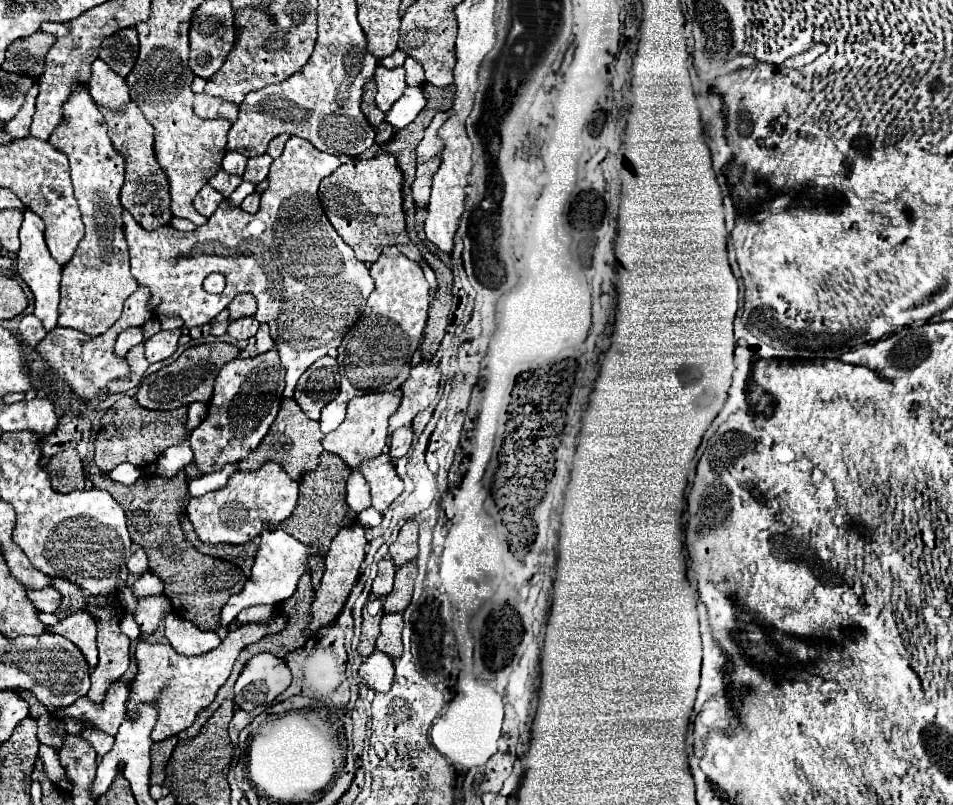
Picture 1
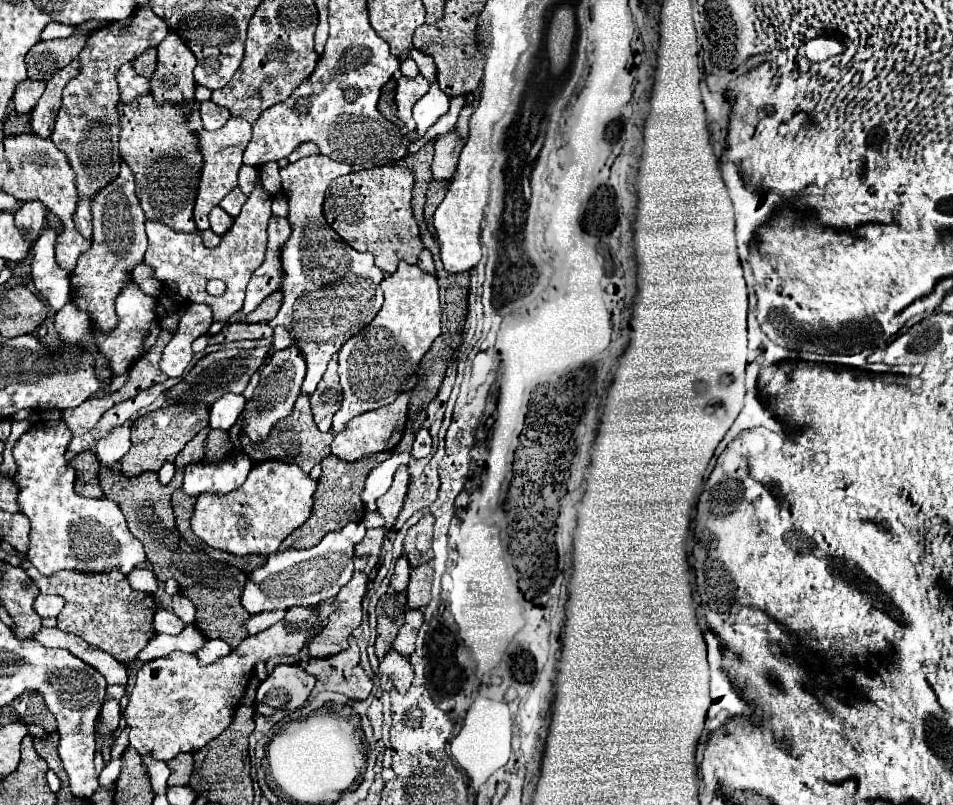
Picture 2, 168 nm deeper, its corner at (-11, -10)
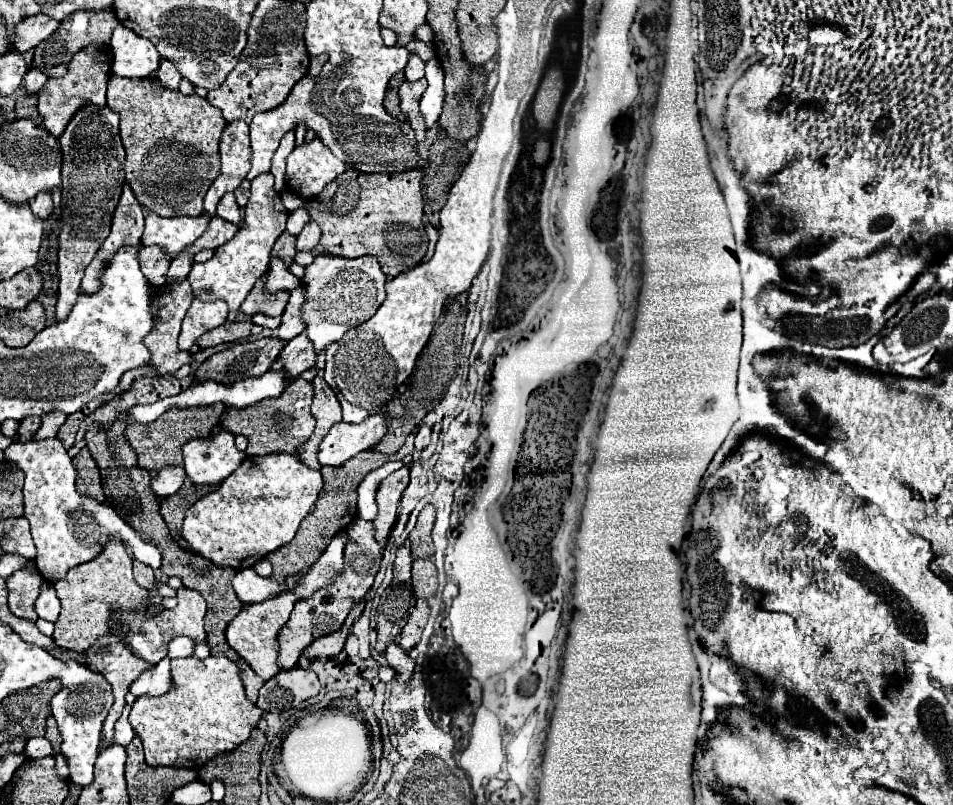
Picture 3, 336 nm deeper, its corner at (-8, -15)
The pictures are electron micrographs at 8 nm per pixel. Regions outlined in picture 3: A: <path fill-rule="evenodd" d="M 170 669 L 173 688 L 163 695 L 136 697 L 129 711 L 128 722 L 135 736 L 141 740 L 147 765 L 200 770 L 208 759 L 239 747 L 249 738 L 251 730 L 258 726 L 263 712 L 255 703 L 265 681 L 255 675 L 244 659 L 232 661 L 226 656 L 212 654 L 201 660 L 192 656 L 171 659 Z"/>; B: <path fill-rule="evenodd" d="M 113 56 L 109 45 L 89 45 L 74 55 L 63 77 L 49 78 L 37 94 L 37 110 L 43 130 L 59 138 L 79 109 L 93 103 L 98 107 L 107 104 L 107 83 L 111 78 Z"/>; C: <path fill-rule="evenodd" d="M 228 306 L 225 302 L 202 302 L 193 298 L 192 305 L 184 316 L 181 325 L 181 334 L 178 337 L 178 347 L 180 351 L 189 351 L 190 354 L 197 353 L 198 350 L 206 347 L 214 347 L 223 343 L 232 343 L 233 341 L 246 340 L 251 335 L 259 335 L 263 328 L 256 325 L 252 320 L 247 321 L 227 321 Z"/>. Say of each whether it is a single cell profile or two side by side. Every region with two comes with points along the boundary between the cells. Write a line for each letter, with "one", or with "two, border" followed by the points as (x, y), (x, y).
A: two, border (237, 661), (241, 670), (240, 675), (245, 695), (254, 704)
B: one
C: two, border (226, 321), (203, 334), (189, 350)

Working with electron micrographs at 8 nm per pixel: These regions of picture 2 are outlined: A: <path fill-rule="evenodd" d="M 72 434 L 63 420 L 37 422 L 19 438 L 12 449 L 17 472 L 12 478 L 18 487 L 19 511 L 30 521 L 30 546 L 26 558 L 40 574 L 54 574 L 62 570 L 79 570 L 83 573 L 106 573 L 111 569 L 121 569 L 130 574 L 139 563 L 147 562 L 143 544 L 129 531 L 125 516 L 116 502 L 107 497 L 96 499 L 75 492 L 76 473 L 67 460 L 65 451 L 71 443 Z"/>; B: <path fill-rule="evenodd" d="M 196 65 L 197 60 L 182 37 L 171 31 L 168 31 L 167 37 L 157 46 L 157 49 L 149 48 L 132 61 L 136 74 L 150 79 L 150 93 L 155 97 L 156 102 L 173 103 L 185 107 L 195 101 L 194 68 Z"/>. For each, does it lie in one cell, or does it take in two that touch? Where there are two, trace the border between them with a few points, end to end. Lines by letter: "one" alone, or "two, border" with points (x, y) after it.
A: one
B: two, border (156, 49), (157, 63), (150, 79)

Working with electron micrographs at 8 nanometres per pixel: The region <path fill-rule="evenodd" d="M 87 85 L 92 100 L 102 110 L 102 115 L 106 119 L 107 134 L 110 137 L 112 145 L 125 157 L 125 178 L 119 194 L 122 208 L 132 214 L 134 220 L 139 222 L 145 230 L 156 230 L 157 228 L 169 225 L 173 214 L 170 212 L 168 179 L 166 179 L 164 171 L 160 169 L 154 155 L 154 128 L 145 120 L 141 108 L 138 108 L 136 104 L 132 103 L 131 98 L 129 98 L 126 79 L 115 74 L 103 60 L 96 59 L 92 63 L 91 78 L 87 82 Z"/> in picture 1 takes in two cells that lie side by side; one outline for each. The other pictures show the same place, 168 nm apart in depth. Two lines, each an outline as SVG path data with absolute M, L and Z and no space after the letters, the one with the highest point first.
M96 59L92 63L87 85L92 100L101 110L122 112L131 101L126 79L115 74L103 60Z
M132 101L122 112L103 109L102 115L106 119L107 134L112 145L125 157L125 178L119 194L122 208L132 214L145 230L156 230L169 225L173 214L170 212L168 179L154 155L153 126L145 120L141 108Z

